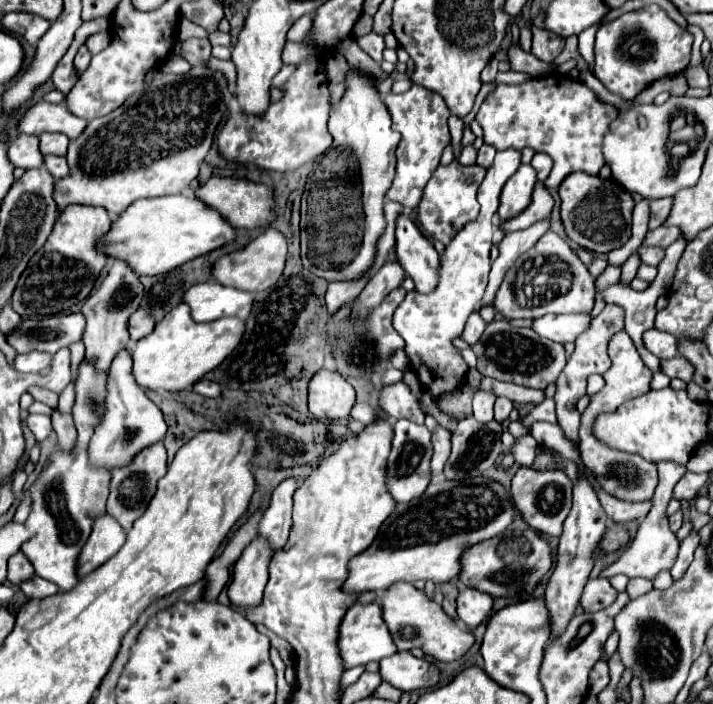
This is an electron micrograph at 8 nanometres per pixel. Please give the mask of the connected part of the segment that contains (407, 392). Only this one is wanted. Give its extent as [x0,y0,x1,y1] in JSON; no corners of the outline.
[378,382,426,424]

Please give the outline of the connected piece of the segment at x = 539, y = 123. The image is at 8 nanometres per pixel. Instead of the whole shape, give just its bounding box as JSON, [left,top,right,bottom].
[473,74,618,188]

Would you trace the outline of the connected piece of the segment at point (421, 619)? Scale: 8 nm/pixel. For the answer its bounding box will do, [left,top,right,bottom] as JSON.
[380,582,474,662]

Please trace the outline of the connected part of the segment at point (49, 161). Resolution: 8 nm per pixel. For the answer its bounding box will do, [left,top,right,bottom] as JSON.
[44,156,68,178]

